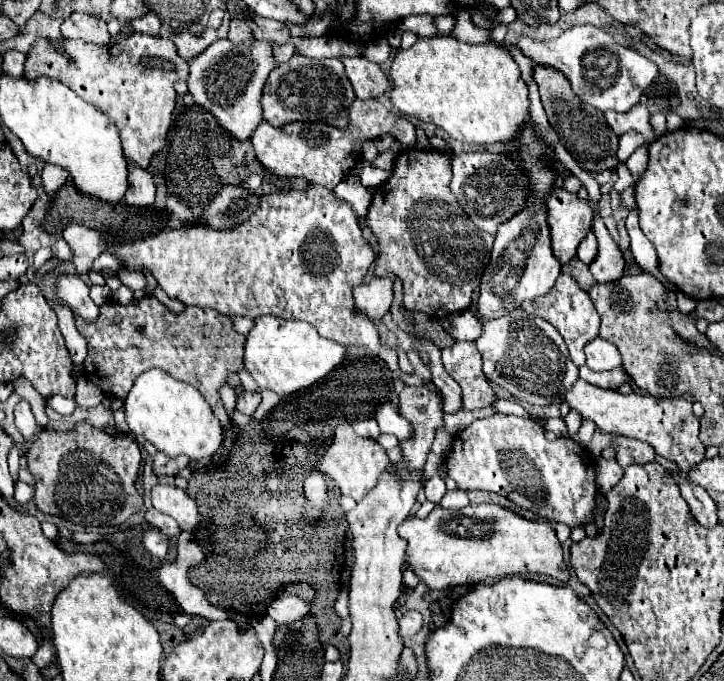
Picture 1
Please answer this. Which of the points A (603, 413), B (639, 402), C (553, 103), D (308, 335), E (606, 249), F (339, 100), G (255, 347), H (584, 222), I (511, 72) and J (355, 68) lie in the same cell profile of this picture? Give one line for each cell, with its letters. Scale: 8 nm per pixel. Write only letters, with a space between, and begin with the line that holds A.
A B
C
D G
E
F
H
I
J

